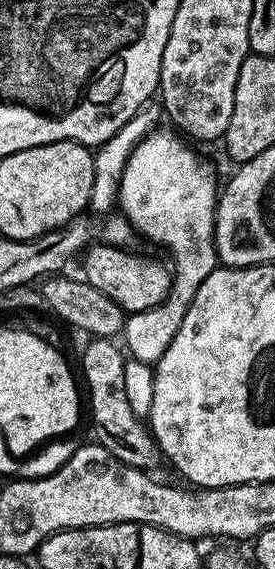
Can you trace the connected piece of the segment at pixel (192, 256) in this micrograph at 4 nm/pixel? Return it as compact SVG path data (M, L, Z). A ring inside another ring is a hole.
M152 130L148 137L137 145L125 165L124 176L121 177L119 209L131 227L150 241L164 246L173 254L172 281L170 295L156 308L148 308L144 312L129 315L124 327L125 349L129 357L136 361L157 364L168 352L168 344L176 340L176 332L180 332L180 324L184 324L184 316L188 316L188 308L199 291L200 284L216 270L219 265L218 250L214 244L214 218L217 210L218 183L209 162L198 156L175 131Z

